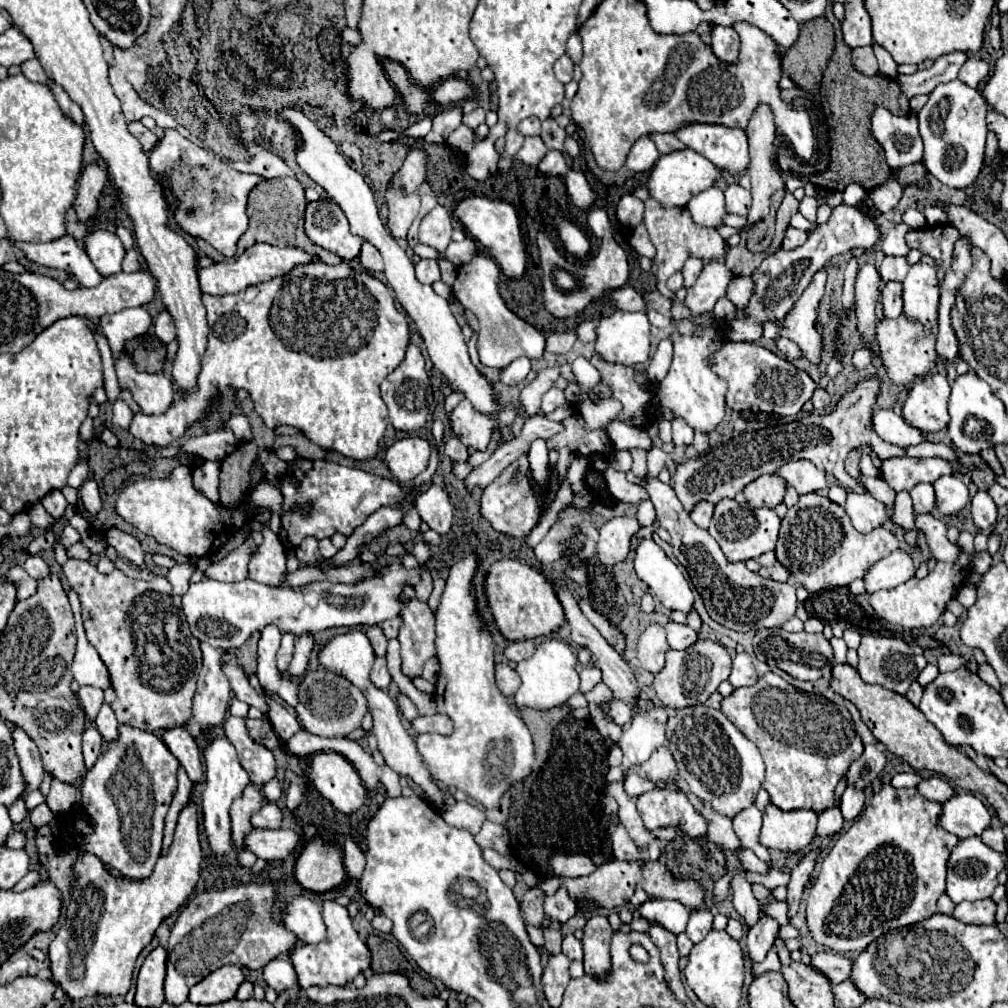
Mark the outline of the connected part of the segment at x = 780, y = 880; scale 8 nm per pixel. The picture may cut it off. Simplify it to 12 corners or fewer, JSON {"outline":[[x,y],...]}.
{"outline":[[774,868],[766,876],[746,872],[750,882],[760,882],[766,888],[776,888],[790,882],[790,872]]}

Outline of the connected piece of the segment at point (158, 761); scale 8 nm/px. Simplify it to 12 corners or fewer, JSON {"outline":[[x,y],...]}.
{"outline":[[120,724],[80,784],[86,850],[150,876],[178,760]]}

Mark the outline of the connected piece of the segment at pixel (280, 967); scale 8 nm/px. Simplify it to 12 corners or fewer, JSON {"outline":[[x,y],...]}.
{"outline":[[290,958],[264,966],[264,980],[276,992],[298,984]]}

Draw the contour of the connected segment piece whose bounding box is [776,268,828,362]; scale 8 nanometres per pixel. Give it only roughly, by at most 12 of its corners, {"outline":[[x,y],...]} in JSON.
{"outline":[[826,268],[814,274],[792,312],[776,324],[810,362],[822,344],[814,328],[824,296]]}

